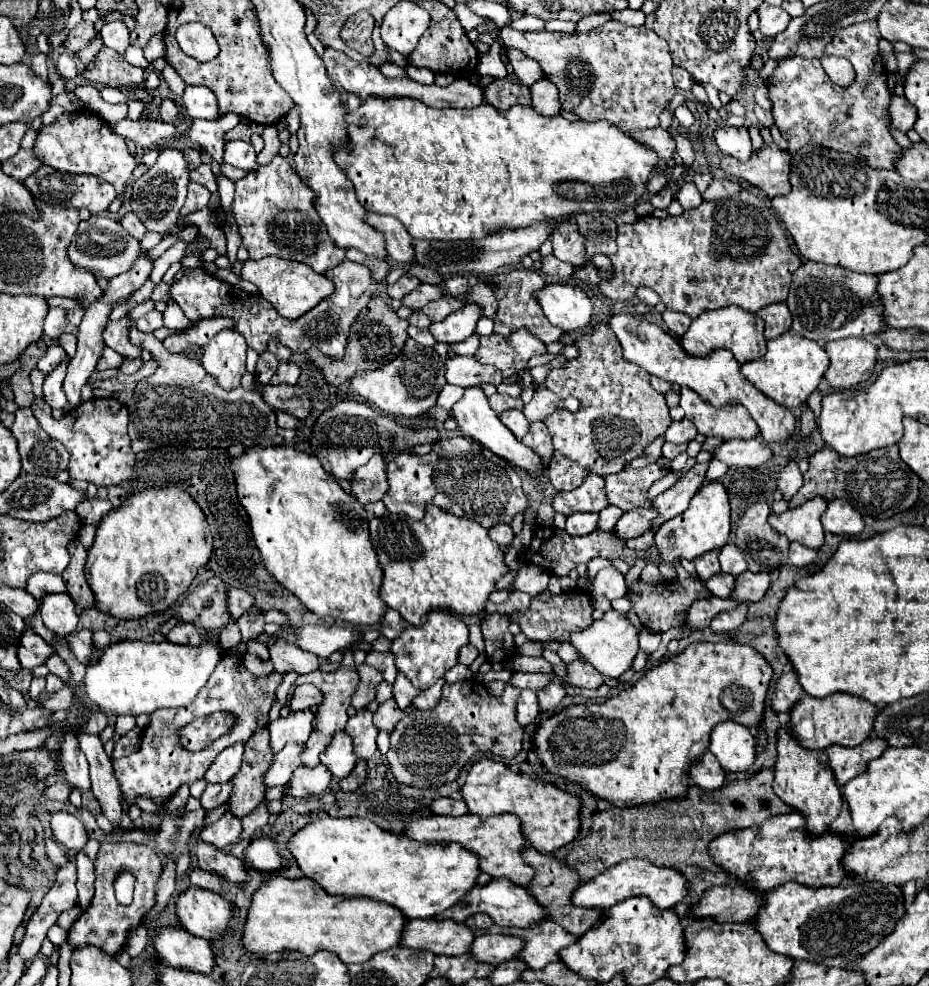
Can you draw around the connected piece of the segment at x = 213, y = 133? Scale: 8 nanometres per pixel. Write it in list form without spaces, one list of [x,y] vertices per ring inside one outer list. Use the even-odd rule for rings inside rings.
[[[224,114],[222,118],[210,122],[210,120],[194,120],[192,128],[190,128],[190,140],[194,144],[202,144],[204,148],[208,148],[208,154],[212,156],[212,160],[216,160],[220,166],[224,164],[222,160],[222,152],[224,152],[224,132],[228,132],[228,128],[234,128],[240,122],[240,118],[236,114]]]

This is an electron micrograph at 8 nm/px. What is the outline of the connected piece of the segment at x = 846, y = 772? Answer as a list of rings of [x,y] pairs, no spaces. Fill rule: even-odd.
[[[868,738],[860,746],[828,746],[826,754],[830,758],[830,768],[834,770],[838,786],[844,786],[854,776],[862,774],[868,768],[868,762],[878,758],[886,750],[884,738]]]

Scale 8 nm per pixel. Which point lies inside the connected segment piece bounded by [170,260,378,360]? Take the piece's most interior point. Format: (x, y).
(200, 295)

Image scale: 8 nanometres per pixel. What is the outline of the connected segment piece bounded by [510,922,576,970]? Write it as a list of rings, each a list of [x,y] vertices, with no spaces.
[[[540,922],[538,926],[526,930],[512,928],[510,934],[526,940],[526,946],[518,958],[522,958],[532,970],[540,970],[550,962],[560,962],[560,950],[576,940],[574,934],[568,934],[568,930],[556,926],[556,922]]]

